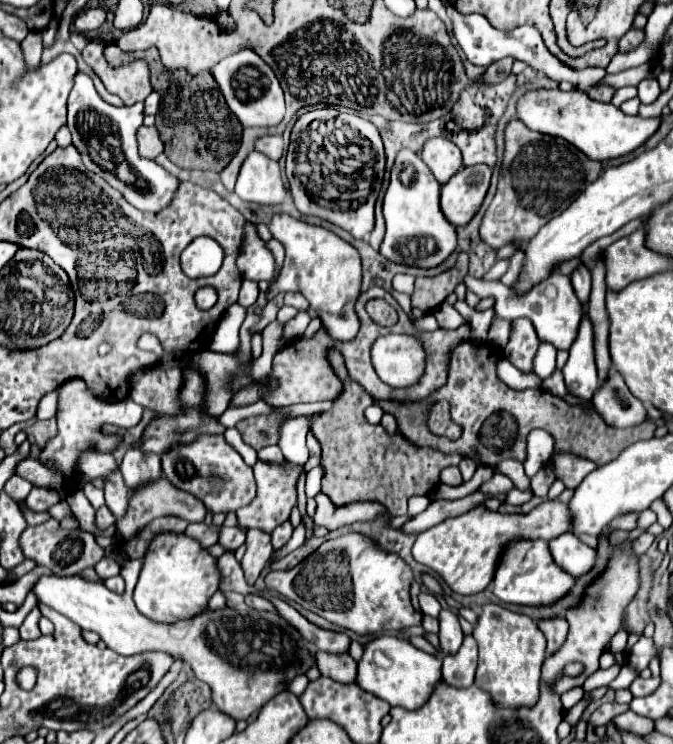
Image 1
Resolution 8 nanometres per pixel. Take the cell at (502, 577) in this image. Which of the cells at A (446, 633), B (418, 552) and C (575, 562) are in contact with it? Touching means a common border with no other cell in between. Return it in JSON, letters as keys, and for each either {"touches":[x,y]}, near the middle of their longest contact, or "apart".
{"A":"apart","B":{"touches":[504,547]},"C":{"touches":[557,563]}}

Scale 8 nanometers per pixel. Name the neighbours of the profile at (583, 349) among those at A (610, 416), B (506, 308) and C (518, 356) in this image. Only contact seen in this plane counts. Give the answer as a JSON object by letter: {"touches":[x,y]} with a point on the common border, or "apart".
{"A":{"touches":[595,392]},"B":{"touches":[577,332]},"C":"apart"}

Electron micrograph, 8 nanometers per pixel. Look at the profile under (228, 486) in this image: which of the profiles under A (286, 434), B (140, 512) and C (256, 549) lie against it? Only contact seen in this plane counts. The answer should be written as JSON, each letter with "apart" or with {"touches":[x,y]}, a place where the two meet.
{"A":"apart","B":{"touches":[185,491]},"C":"apart"}

